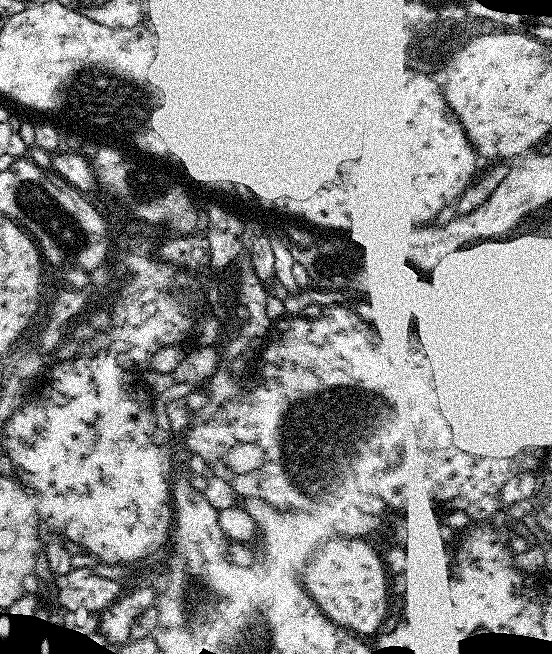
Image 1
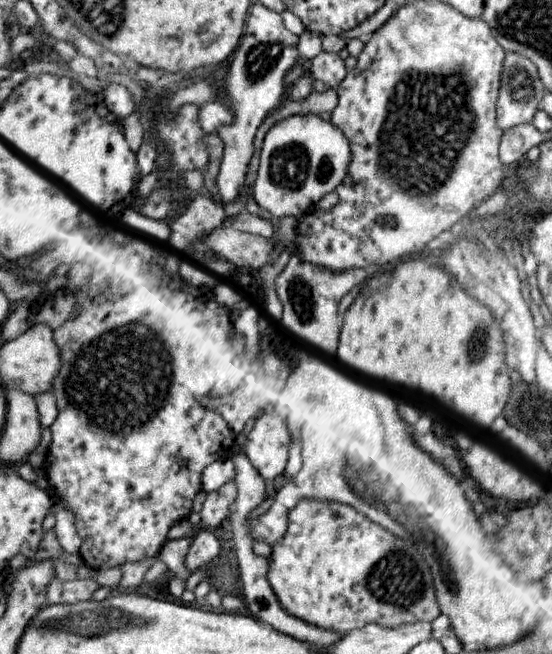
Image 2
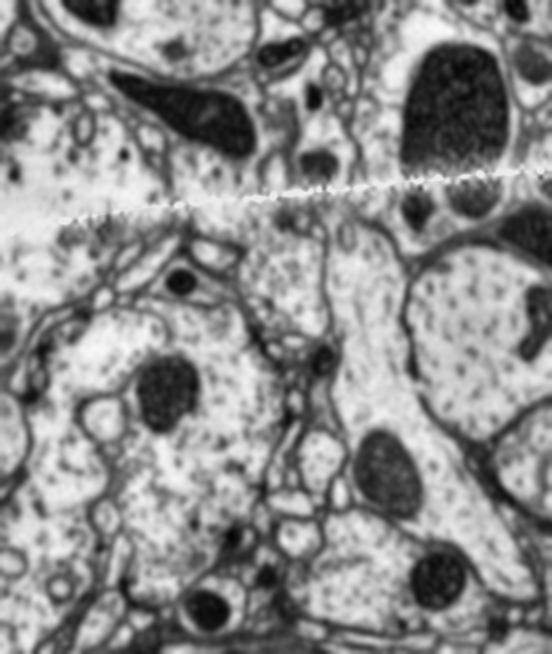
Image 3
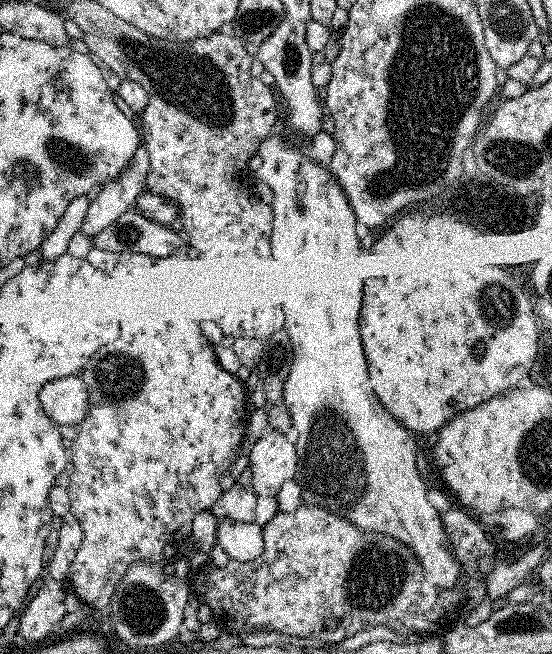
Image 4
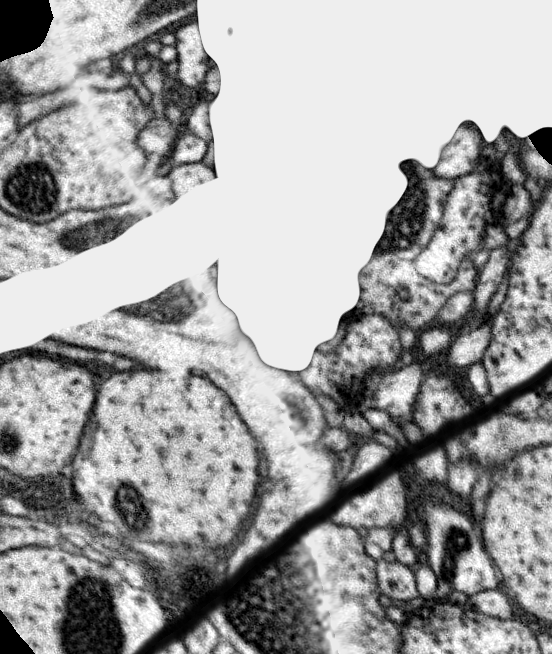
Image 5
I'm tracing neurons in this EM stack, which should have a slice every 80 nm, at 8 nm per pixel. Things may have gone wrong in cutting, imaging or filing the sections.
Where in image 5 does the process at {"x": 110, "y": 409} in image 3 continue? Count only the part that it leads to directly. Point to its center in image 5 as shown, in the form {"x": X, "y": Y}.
{"x": 454, "y": 148}

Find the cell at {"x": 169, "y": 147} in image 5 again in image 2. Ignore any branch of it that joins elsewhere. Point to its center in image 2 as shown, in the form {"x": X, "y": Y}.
{"x": 273, "y": 527}

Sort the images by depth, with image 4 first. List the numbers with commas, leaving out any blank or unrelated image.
4, 3, 5, 2, 1

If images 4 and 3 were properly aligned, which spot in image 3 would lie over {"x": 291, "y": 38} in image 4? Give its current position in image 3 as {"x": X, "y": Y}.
{"x": 307, "y": 71}

